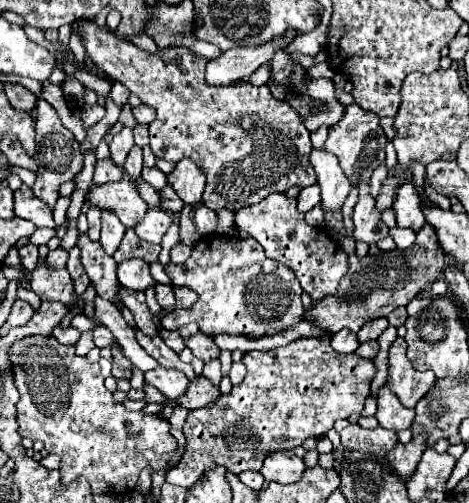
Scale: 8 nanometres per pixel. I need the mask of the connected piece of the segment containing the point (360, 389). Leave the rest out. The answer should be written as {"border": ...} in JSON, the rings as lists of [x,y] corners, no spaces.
{"border":[[[329,336],[321,338],[299,338],[287,346],[275,350],[251,350],[243,354],[247,366],[247,376],[239,386],[233,386],[229,396],[221,396],[215,404],[199,410],[189,410],[183,424],[183,434],[187,436],[187,446],[181,462],[165,474],[169,484],[193,486],[197,478],[215,466],[225,466],[227,470],[241,474],[245,470],[259,470],[265,454],[275,450],[291,450],[301,446],[309,436],[325,436],[335,420],[349,418],[365,408],[371,392],[371,380],[375,376],[375,366],[371,360],[359,358],[357,354],[339,354],[331,350]]]}

